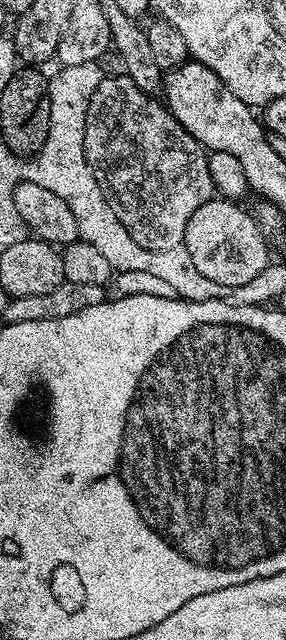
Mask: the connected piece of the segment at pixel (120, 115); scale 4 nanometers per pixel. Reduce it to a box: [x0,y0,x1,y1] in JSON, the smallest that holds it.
[85,73,214,251]

